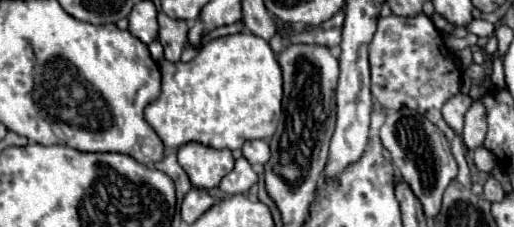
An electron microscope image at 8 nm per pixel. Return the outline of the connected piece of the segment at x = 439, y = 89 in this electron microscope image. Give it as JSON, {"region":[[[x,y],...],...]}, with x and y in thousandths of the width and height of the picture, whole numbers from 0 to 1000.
{"region":[[[741,75],[733,93],[730,163],[718,198],[718,286],[722,410],[745,480],[776,489],[780,471],[796,471],[842,533],[842,551],[850,551],[874,621],[885,604],[881,568],[874,568],[858,515],[858,471],[870,436],[893,410],[897,313],[885,242],[866,207],[854,128],[835,75]]]}

